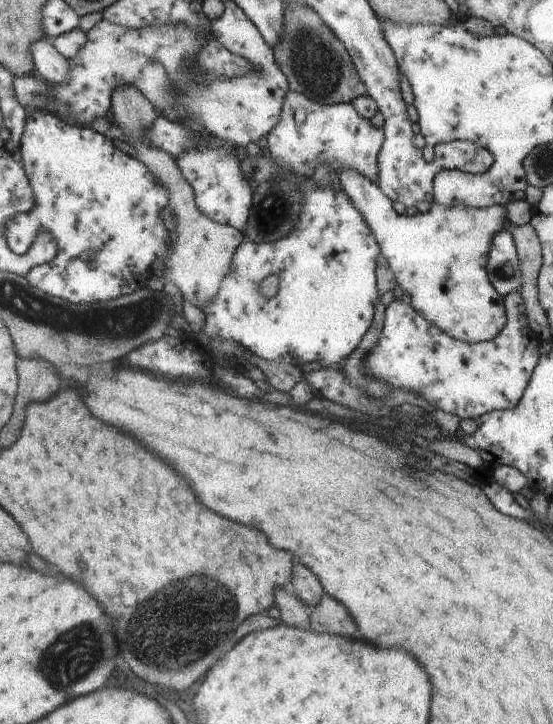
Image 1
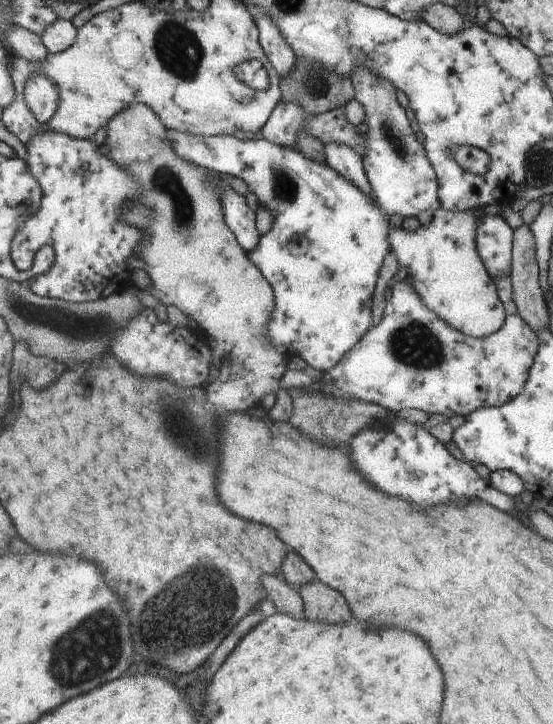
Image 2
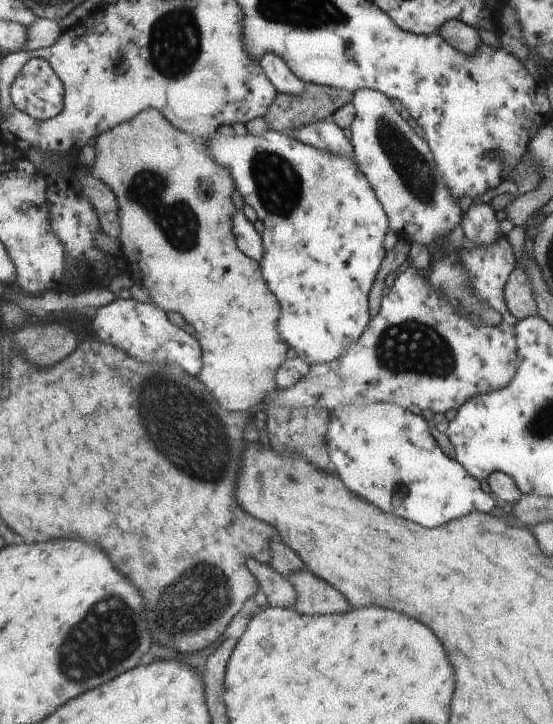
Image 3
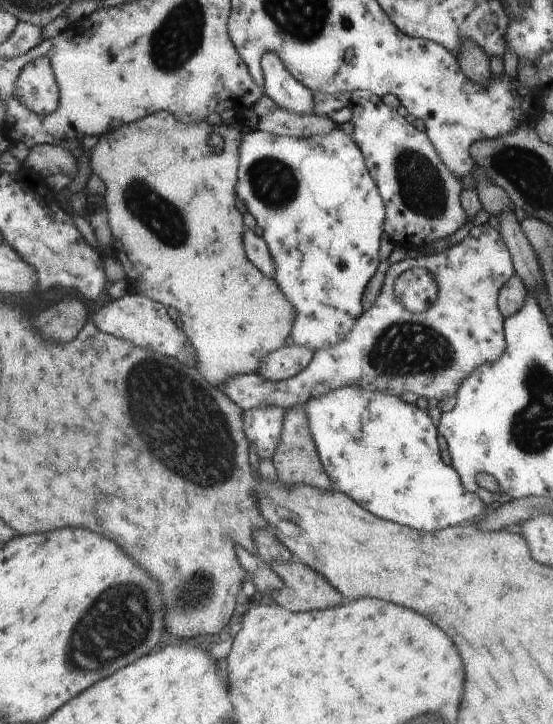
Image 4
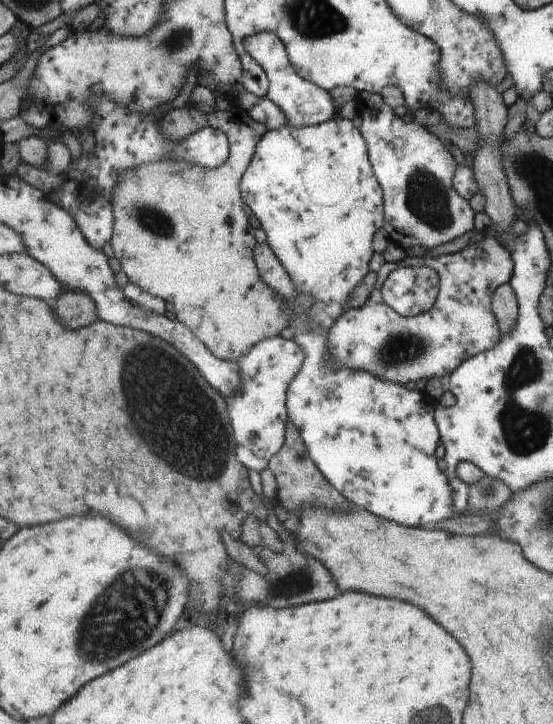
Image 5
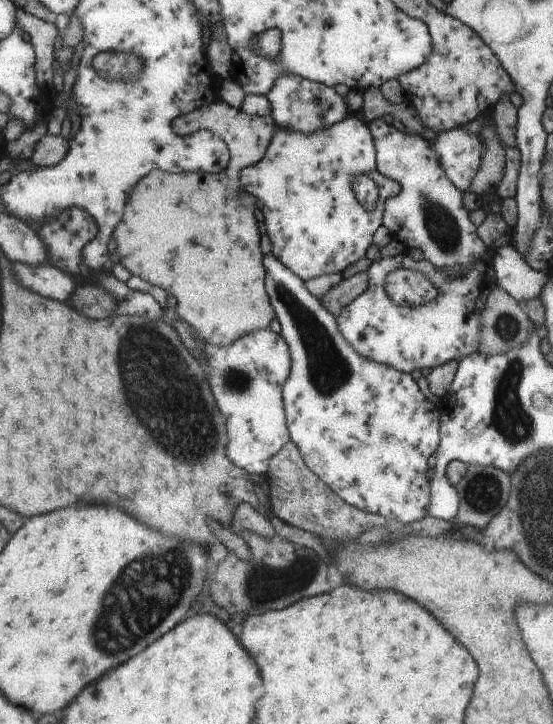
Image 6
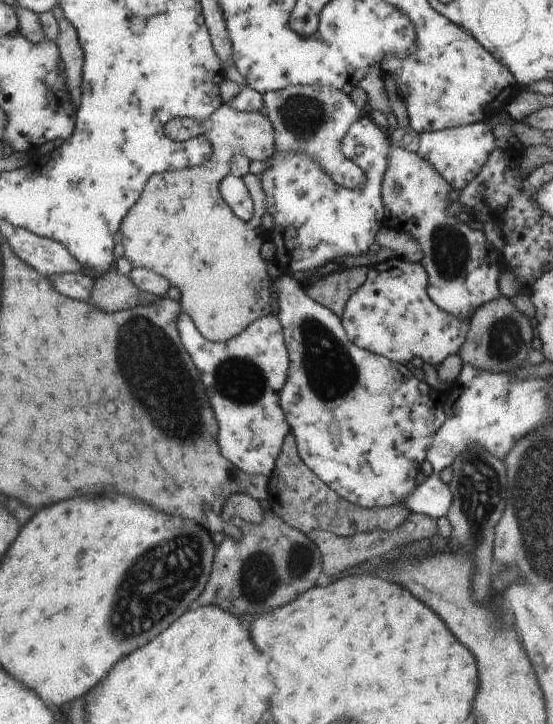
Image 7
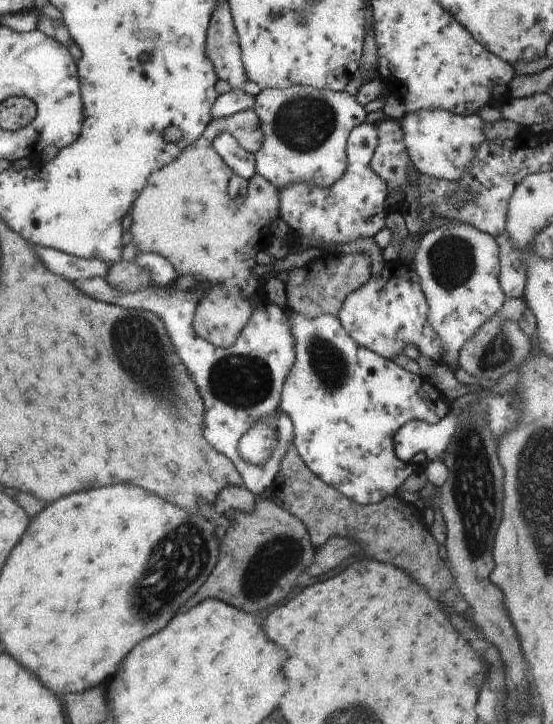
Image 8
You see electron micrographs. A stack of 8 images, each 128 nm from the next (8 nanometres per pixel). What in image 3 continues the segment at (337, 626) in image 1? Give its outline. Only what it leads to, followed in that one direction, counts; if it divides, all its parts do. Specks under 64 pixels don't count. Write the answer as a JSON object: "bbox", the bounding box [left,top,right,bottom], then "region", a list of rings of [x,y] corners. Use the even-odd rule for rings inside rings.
{"bbox":[285,570,350,615],"region":[[[298,570],[285,577],[296,592],[294,611],[302,615],[342,614],[350,610],[348,600],[308,570]]]}

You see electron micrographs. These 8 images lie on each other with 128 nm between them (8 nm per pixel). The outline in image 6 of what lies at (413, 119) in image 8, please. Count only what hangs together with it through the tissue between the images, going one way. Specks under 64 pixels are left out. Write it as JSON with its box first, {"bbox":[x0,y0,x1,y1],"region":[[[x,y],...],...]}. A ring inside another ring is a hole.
{"bbox":[431,128,483,193],"region":[[[459,128],[440,132],[431,149],[437,154],[448,180],[458,190],[468,193],[483,151],[479,136],[467,134]]]}

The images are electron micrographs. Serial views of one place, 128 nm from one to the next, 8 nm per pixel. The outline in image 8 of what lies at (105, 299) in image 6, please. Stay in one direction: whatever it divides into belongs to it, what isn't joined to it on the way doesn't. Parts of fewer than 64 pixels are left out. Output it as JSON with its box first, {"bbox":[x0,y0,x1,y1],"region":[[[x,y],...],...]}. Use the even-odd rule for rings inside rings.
{"bbox":[105,259,151,293],"region":[[[122,259],[110,264],[105,279],[110,286],[125,293],[136,292],[140,288],[148,287],[151,284],[147,269],[140,268],[135,261],[126,262]]]}

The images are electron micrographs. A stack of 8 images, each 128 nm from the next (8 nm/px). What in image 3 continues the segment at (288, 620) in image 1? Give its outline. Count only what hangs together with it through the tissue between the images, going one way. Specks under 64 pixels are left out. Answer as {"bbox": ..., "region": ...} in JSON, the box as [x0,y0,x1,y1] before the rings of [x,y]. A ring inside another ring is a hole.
{"bbox":[246,558,296,609],"region":[[[248,558],[246,566],[250,570],[250,574],[256,578],[258,590],[265,594],[270,607],[294,609],[296,592],[288,580],[254,558]]]}

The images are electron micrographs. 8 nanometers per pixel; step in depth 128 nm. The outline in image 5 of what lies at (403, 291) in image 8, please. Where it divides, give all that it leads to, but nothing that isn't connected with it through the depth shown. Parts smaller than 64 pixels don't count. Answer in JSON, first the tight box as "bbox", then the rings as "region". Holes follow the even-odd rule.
{"bbox":[327,232,513,385],"region":[[[479,232],[470,238],[470,242],[461,251],[437,257],[407,257],[397,263],[386,262],[377,272],[375,287],[368,300],[355,309],[344,311],[327,332],[327,352],[334,367],[366,371],[381,381],[390,381],[399,385],[408,382],[420,382],[433,378],[443,378],[452,374],[466,359],[494,348],[501,339],[501,332],[491,309],[494,291],[509,282],[513,271],[513,260],[509,250],[496,244],[496,254],[486,252],[482,240],[487,233]],[[429,267],[437,272],[439,278],[439,293],[436,302],[428,312],[403,317],[390,308],[381,295],[381,286],[385,278],[398,268]]]}

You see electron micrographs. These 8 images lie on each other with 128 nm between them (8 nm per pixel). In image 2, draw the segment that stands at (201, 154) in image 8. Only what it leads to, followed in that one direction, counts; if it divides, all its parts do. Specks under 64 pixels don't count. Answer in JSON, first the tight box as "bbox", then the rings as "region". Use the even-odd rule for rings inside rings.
{"bbox":[103,103,287,412],"region":[[[134,103],[125,106],[107,122],[106,128],[107,137],[103,143],[107,144],[110,148],[108,156],[111,158],[111,161],[115,162],[115,165],[121,166],[124,170],[127,170],[137,180],[137,183],[141,186],[139,192],[141,200],[139,202],[142,202],[144,206],[148,206],[150,210],[154,210],[154,212],[152,212],[152,226],[150,226],[150,242],[144,242],[144,244],[140,246],[140,254],[138,254],[140,259],[146,262],[142,267],[148,273],[148,276],[150,276],[150,280],[152,280],[153,286],[149,290],[149,293],[158,298],[160,302],[164,303],[164,306],[167,306],[168,304],[177,306],[188,316],[188,318],[191,316],[196,320],[198,326],[202,328],[202,330],[199,330],[199,334],[202,336],[208,334],[210,338],[214,338],[214,346],[212,346],[212,348],[210,347],[214,364],[210,367],[208,384],[206,384],[206,388],[204,388],[204,390],[206,390],[206,396],[208,396],[208,402],[214,404],[214,406],[220,406],[222,412],[238,412],[238,410],[246,410],[246,408],[252,408],[252,406],[255,407],[255,403],[262,401],[267,392],[275,394],[276,386],[280,384],[280,379],[287,370],[287,358],[282,356],[271,345],[265,335],[268,320],[270,320],[270,312],[274,310],[275,296],[272,292],[272,288],[270,288],[270,284],[268,284],[268,281],[262,276],[260,270],[254,266],[253,262],[250,262],[250,259],[247,257],[247,252],[237,243],[234,233],[225,223],[221,199],[219,198],[219,192],[223,189],[224,180],[220,179],[218,174],[214,174],[214,172],[208,172],[208,170],[201,166],[183,161],[173,151],[167,137],[165,125],[160,118],[158,118],[158,115],[145,104]]]}

